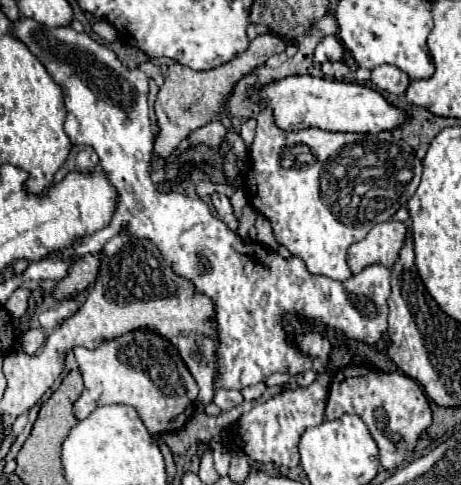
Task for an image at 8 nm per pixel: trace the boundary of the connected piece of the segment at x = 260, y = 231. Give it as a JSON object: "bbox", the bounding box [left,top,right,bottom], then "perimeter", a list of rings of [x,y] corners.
{"bbox":[257,221,277,251],"perimeter":[[[259,221],[259,223],[257,223],[257,241],[263,243],[265,247],[273,249],[273,251],[277,249],[277,241],[275,241],[275,237],[273,237],[273,229],[271,229],[269,223],[265,223],[265,221]]]}

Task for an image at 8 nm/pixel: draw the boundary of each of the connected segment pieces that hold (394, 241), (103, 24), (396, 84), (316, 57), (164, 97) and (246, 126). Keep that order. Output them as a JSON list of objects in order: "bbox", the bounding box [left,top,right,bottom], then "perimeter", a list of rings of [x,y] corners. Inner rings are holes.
[{"bbox":[347,221,407,273],"perimeter":[[[399,221],[377,223],[365,239],[353,243],[347,251],[347,263],[353,273],[359,273],[367,265],[379,263],[391,267],[405,241],[407,225]]]},{"bbox":[93,21,117,43],"perimeter":[[[97,21],[97,23],[93,25],[93,31],[95,31],[103,41],[107,41],[107,43],[113,43],[113,41],[117,39],[115,27],[113,27],[111,23],[107,23],[107,21]]]},{"bbox":[371,65,409,95],"perimeter":[[[393,65],[375,67],[371,71],[371,81],[377,87],[377,91],[387,91],[387,93],[395,93],[395,95],[405,93],[405,89],[409,85],[407,75]]]},{"bbox":[313,37,343,63],"perimeter":[[[325,37],[317,47],[315,47],[315,51],[313,51],[313,61],[319,61],[319,63],[323,63],[325,61],[325,57],[329,59],[329,61],[339,61],[341,57],[343,57],[343,47],[341,47],[341,43],[337,41],[337,37]]]},{"bbox":[153,33,287,157],"perimeter":[[[265,33],[265,35],[257,35],[249,43],[245,53],[239,53],[237,57],[233,57],[233,61],[219,65],[211,71],[193,71],[193,69],[189,69],[187,65],[181,65],[181,63],[169,65],[167,79],[165,79],[163,87],[159,89],[159,95],[157,95],[157,101],[155,101],[155,111],[157,111],[157,121],[159,121],[161,133],[155,139],[153,155],[155,157],[167,157],[191,131],[213,121],[215,115],[223,109],[223,99],[229,95],[231,87],[245,73],[251,73],[255,67],[263,65],[271,55],[283,53],[285,47],[287,45],[279,35]]]},{"bbox":[241,119,255,167],"perimeter":[[[249,119],[243,123],[243,129],[241,129],[241,139],[247,147],[247,167],[249,167],[249,145],[253,143],[253,137],[255,137],[255,119]]]}]

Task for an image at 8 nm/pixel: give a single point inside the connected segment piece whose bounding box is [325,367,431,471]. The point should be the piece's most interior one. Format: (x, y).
(393, 406)

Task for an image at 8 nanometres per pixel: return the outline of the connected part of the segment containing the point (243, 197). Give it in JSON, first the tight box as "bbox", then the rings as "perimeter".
{"bbox":[230,187,248,219],"perimeter":[[[239,187],[235,190],[234,194],[230,198],[231,205],[234,209],[234,213],[238,219],[241,218],[241,209],[248,203],[246,190],[244,187]]]}

